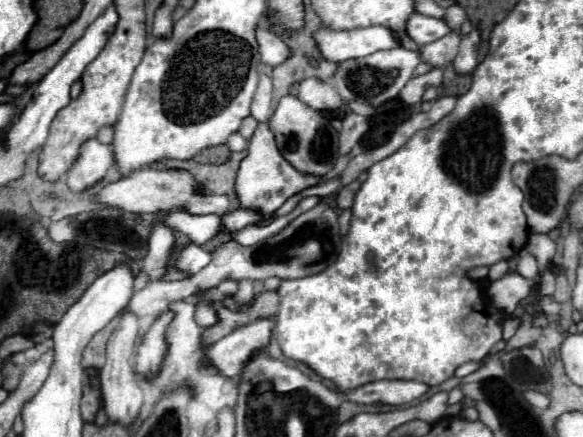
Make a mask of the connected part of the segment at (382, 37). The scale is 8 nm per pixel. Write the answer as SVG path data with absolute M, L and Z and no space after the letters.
M321 26L311 34L311 38L315 40L321 58L335 64L399 46L391 30L383 26L369 26L357 30L329 30L329 26Z

